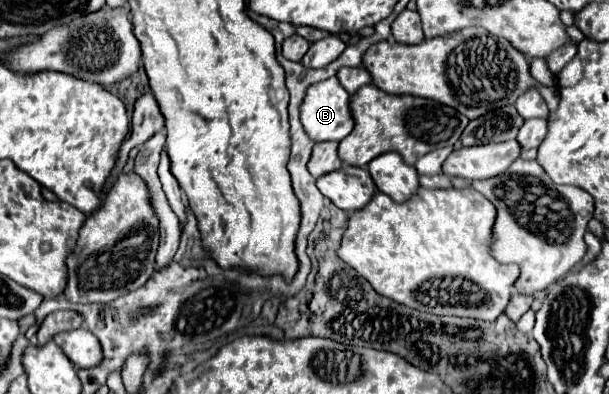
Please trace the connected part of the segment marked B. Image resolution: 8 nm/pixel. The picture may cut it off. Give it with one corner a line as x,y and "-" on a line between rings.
335,76
317,82
307,88
299,118
313,142
339,142
341,138
321,136
347,136
353,130
353,118
349,114
349,94
343,90

